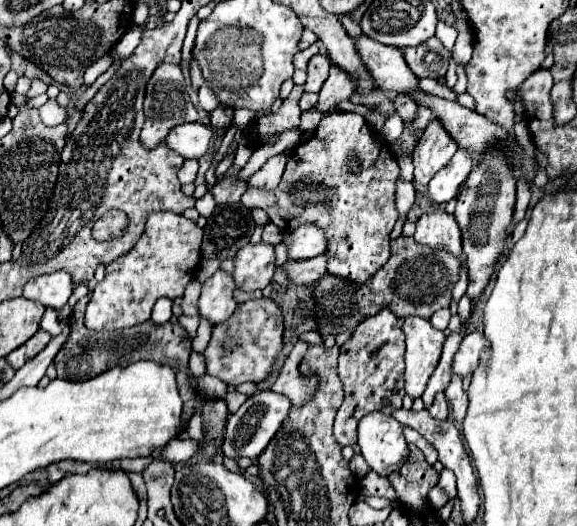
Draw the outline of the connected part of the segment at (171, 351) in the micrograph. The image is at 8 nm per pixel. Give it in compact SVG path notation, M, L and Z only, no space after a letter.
M145 321L145 323L139 323L139 325L129 327L129 329L121 329L121 331L101 331L101 333L71 331L71 335L67 339L67 347L63 347L63 351L59 351L59 355L55 357L53 363L57 367L57 377L67 379L67 381L85 381L85 379L91 379L91 377L95 377L111 367L129 365L129 363L135 363L141 359L169 365L177 373L179 393L183 399L183 423L187 423L191 419L195 409L201 409L203 411L203 427L209 429L209 435L213 439L223 439L225 423L229 417L226 402L223 399L201 399L201 401L193 399L189 385L187 385L187 381L189 381L189 367L187 367L189 353L191 353L191 339L179 323L155 325L153 321Z

